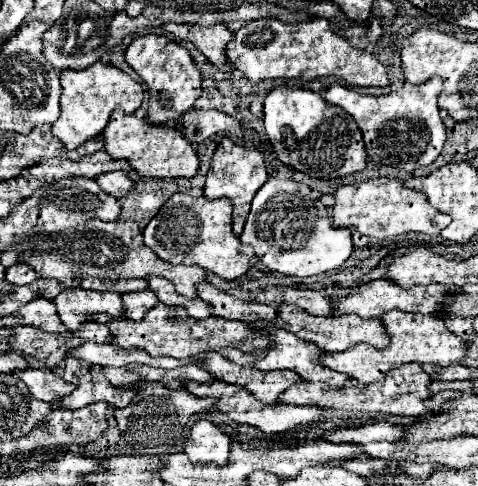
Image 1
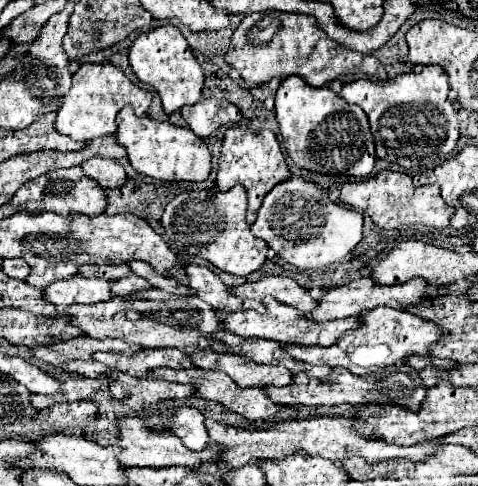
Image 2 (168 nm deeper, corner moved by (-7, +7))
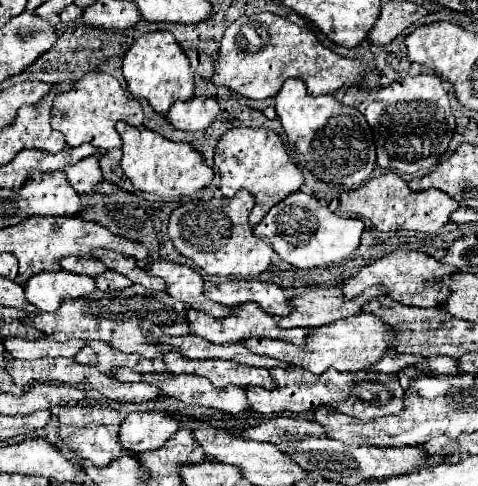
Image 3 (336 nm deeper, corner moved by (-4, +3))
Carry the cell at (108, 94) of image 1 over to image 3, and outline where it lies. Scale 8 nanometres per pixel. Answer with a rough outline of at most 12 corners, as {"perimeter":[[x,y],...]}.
{"perimeter":[[108,73],[54,97],[52,127],[70,147],[122,147],[118,121],[142,105]]}

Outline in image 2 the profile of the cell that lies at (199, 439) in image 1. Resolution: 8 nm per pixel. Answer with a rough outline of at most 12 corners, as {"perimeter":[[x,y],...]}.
{"perimeter":[[175,409],[171,431],[193,451],[209,445],[205,417]]}

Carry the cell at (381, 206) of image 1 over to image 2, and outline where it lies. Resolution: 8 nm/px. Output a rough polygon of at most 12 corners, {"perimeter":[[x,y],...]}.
{"perimeter":[[389,169],[339,199],[381,229],[443,229],[455,209],[437,185]]}

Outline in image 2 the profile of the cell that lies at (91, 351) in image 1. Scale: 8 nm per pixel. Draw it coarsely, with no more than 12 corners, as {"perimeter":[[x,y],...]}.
{"perimeter":[[75,337],[31,353],[55,367],[93,353],[141,353],[119,339]]}

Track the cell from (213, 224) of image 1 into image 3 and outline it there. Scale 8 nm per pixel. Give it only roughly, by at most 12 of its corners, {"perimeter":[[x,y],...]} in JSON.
{"perimeter":[[254,197],[190,201],[174,247],[208,275],[252,279],[272,247],[248,223]]}

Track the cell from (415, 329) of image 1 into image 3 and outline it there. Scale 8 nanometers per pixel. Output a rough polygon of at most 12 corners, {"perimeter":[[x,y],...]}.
{"perimeter":[[370,313],[308,331],[304,345],[248,337],[256,355],[316,375],[360,371],[396,333]]}

